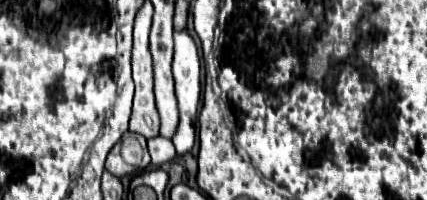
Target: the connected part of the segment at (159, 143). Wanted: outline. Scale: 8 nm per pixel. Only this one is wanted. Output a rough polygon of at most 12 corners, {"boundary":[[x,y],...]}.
{"boundary":[[148,139],[152,165],[162,167],[176,157],[172,141]]}

